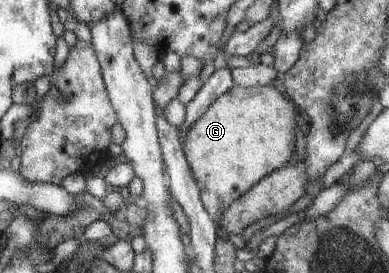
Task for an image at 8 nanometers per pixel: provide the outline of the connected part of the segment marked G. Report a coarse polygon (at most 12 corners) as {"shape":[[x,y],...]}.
{"shape":[[234,84],[184,132],[214,222],[293,149],[293,103]]}

